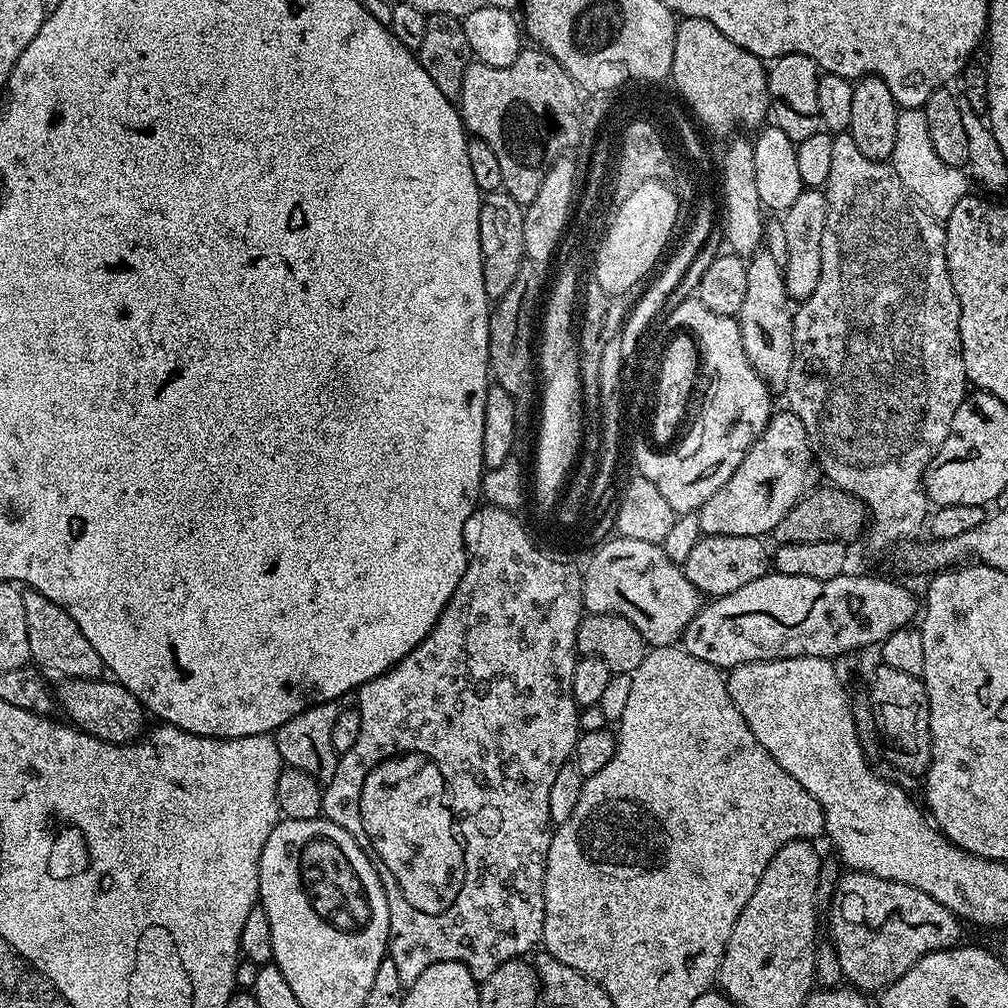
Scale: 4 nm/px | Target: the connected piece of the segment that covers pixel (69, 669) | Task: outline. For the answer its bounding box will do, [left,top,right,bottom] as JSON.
[24,592,106,680]

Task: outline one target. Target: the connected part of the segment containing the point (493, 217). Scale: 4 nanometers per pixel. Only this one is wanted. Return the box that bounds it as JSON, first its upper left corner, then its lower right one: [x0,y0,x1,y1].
[478,191,526,302]

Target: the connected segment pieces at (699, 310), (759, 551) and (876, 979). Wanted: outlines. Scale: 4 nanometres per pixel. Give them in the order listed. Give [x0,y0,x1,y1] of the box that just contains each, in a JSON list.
[[630,298,774,514],[683,534,770,598],[826,870,961,994]]

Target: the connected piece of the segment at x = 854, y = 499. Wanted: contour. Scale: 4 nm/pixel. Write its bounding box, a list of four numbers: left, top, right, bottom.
[772,484,868,544]

